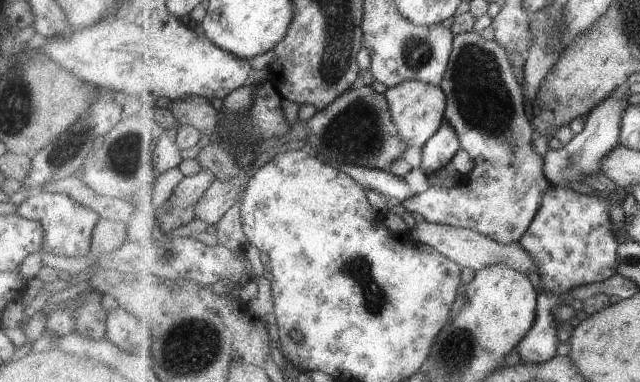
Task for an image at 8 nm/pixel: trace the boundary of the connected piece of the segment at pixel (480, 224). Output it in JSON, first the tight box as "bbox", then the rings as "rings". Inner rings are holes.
{"bbox":[402,32,550,244],"rings":[[[465,32],[454,36],[449,67],[440,86],[446,93],[446,121],[459,136],[461,147],[475,160],[476,168],[470,173],[467,184],[452,188],[431,185],[424,192],[402,201],[409,213],[419,213],[425,220],[458,228],[471,228],[499,243],[517,244],[533,223],[550,181],[544,174],[544,157],[531,143],[534,132],[530,110],[523,101],[523,87],[513,71],[507,50],[495,39],[487,40],[479,32]]]}

